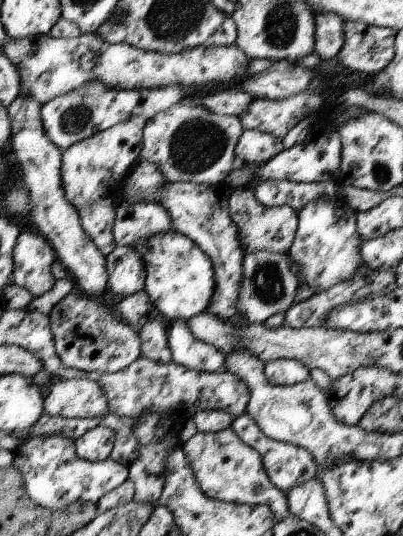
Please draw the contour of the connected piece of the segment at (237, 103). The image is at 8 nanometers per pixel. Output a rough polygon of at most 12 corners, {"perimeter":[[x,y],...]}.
{"perimeter":[[241,90],[208,94],[200,104],[239,117],[254,98]]}

